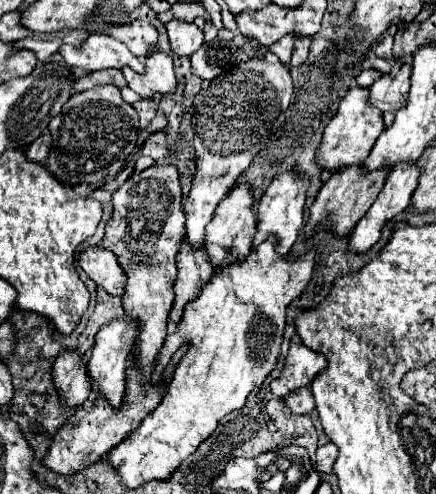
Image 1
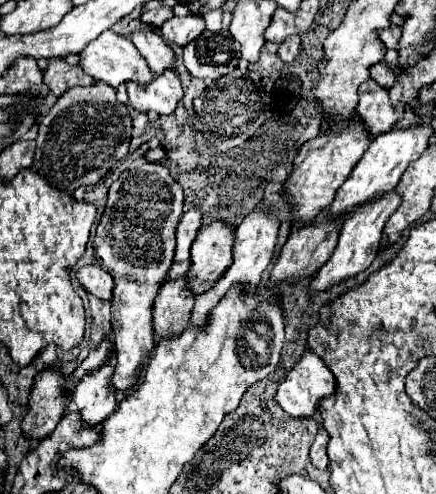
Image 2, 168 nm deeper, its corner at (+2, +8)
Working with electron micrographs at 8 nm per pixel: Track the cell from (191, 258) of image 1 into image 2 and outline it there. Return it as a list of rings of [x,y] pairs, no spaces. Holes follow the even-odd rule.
[[[186,278],[164,282],[154,300],[154,332],[160,340],[180,336],[190,322],[194,294],[186,288]]]

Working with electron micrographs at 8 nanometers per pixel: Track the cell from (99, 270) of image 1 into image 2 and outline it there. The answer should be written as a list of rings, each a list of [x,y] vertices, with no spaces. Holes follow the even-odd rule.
[[[96,264],[84,266],[84,268],[80,268],[80,270],[76,272],[76,278],[78,278],[80,286],[82,286],[88,294],[92,294],[92,296],[96,296],[96,298],[100,298],[100,300],[112,300],[114,278],[112,278],[106,270],[98,268]]]

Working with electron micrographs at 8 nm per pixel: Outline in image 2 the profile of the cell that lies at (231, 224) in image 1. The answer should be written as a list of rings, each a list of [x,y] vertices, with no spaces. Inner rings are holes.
[[[210,224],[202,228],[190,248],[190,270],[186,284],[194,294],[214,286],[230,266],[234,232],[226,224]]]

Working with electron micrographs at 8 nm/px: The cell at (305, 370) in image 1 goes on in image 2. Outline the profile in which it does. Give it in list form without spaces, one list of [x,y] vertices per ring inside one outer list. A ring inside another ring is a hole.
[[[306,352],[298,366],[286,374],[286,380],[278,386],[276,402],[292,418],[314,416],[318,402],[336,390],[336,378],[326,368],[322,358],[314,352]]]

